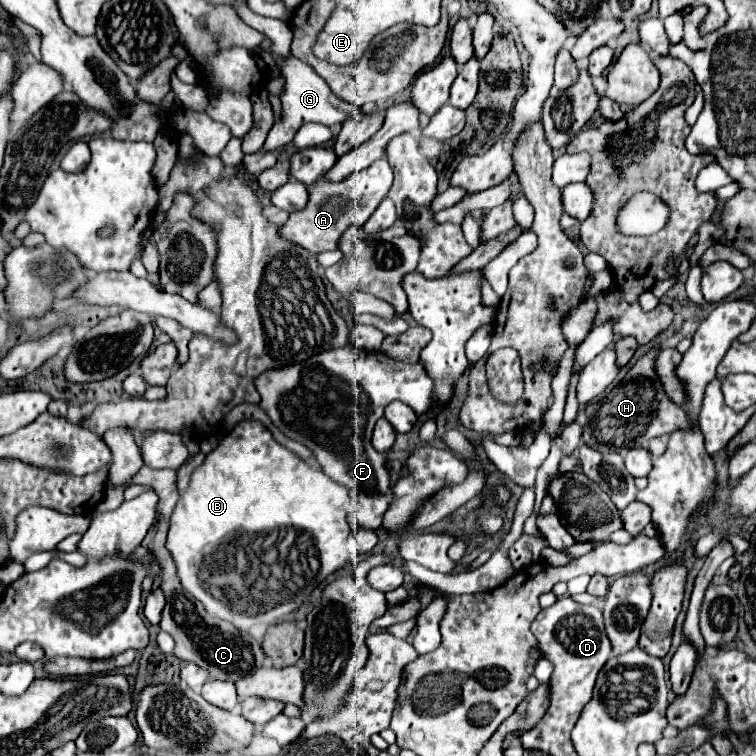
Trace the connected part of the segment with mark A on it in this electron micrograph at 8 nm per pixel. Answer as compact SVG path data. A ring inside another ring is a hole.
M386 158L376 160L368 168L350 174L342 182L328 182L322 178L318 184L308 188L308 194L310 194L308 206L302 212L290 214L288 222L278 232L284 240L310 250L312 254L336 250L338 238L342 236L342 232L350 224L364 226L364 222L372 216L376 206L388 196L390 184L392 184L392 168Z

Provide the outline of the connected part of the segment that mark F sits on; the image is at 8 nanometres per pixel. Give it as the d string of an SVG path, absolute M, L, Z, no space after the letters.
M350 344L344 348L330 348L314 354L306 362L288 364L284 368L270 368L262 372L256 380L256 390L262 396L260 408L270 416L274 426L288 438L308 446L316 460L320 462L326 476L350 490L350 498L356 502L356 516L364 528L376 530L382 526L382 516L394 500L390 486L390 472L386 468L388 456L376 452L370 444L372 428L378 418L384 416L384 408L400 400L408 404L418 416L434 410L434 380L428 376L426 368L418 364L404 364L392 360L384 352L358 352Z

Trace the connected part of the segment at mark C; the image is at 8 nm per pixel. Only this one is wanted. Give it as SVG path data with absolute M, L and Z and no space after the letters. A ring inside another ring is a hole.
M142 466L140 472L132 478L130 485L139 484L152 486L154 492L160 496L160 502L158 502L158 516L156 516L156 522L154 526L150 528L146 540L144 540L144 548L154 556L156 564L160 566L160 574L162 574L162 582L160 582L160 588L166 596L166 606L164 606L164 612L162 612L162 622L160 622L160 628L164 632L168 632L174 642L176 642L176 650L174 654L180 658L180 660L186 660L186 662L194 662L198 664L200 668L204 668L210 678L214 680L232 680L236 682L238 678L246 676L250 670L254 668L260 668L262 662L264 662L264 652L260 648L260 642L256 642L248 632L244 630L238 630L234 628L230 622L226 620L218 620L214 616L210 616L204 606L192 596L188 594L178 576L176 576L176 568L174 568L174 560L170 556L170 552L166 550L166 532L168 532L168 520L170 520L170 514L178 502L178 490L176 490L176 470L152 470L148 466Z

